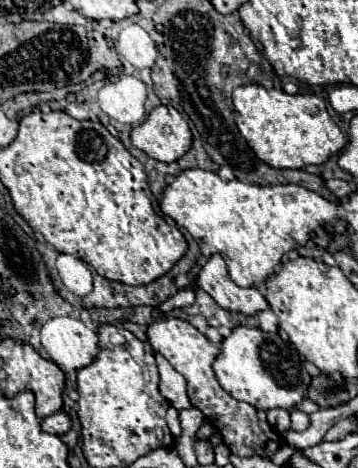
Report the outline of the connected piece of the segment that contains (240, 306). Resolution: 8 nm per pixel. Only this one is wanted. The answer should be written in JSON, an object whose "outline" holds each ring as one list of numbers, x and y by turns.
{"outline":[[213,254,197,276,197,286,201,288,225,310,239,312,243,316,253,316,269,308,267,300,257,288,239,288,231,282,225,260,219,254]]}

